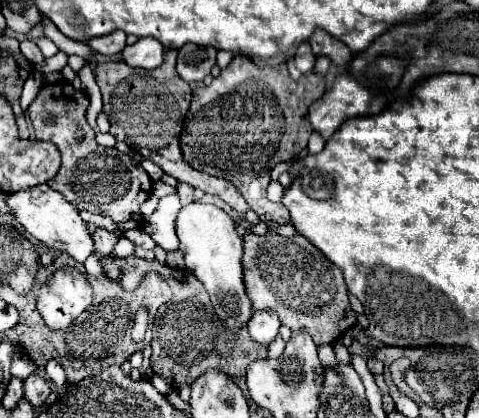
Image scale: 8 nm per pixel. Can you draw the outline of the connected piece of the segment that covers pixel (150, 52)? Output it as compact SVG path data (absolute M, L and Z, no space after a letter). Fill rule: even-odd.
M143 37L135 45L123 49L123 61L139 69L157 69L161 67L163 57L165 47L153 37Z

